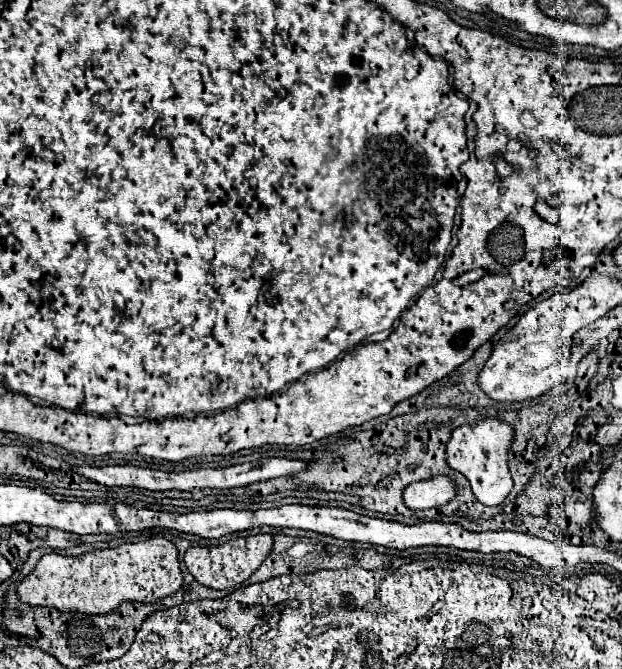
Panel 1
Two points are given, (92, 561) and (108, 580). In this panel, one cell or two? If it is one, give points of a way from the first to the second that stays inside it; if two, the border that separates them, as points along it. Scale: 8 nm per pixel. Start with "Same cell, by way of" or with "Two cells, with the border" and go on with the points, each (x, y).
Same cell, by way of (109, 565)

